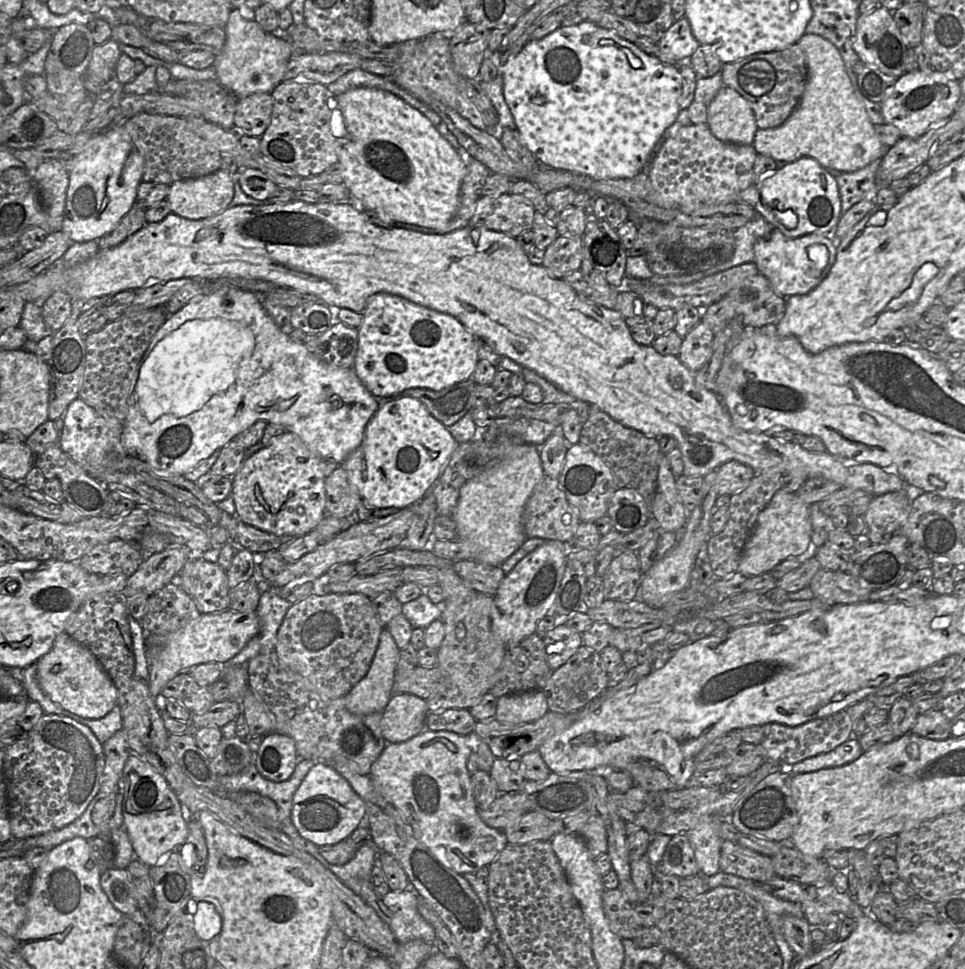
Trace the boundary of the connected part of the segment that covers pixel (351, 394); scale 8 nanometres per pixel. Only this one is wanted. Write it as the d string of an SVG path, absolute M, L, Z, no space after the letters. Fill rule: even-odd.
M222 287L212 293L196 296L178 312L170 314L153 336L139 363L140 373L137 384L132 387L131 383L129 409L123 422L122 436L124 446L137 451L139 458L145 460L156 471L183 476L200 461L225 447L238 434L260 420L283 426L286 431L298 435L313 454L323 460L332 460L339 465L362 443L366 426L381 402L363 386L353 368L324 364L304 344L294 341L290 335L282 332L263 308L262 297L263 295L236 287Z

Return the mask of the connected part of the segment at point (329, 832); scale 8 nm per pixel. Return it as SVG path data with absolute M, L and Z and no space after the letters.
M316 763L310 769L293 797L291 820L301 837L318 847L334 845L350 837L365 815L363 800L343 776L325 763Z

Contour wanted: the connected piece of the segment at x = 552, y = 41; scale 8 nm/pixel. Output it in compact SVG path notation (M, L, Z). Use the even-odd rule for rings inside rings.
M590 21L561 26L556 31L539 40L530 40L523 49L510 57L501 67L503 94L514 119L521 143L546 167L583 174L596 180L629 179L638 175L649 163L653 150L665 130L671 126L680 113L678 98L682 83L680 67L663 63L657 56L649 55L613 31L606 30Z

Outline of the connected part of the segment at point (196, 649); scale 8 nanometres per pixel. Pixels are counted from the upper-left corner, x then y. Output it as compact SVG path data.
M227 609L217 613L201 614L185 627L170 633L165 637L158 637L159 640L157 640L157 643L152 641L149 644L150 673L147 683L152 696L156 698L161 693L163 687L181 672L189 672L193 667L203 663L226 663L228 660L240 653L259 633L259 630L260 622L256 612L242 613Z

